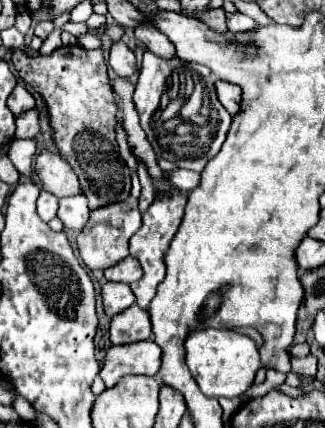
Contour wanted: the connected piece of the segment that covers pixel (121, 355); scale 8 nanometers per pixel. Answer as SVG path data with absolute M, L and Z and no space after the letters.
M140 340L130 344L112 346L104 358L104 366L100 370L100 378L110 388L122 376L128 374L144 374L156 376L162 362L162 350L154 340Z

